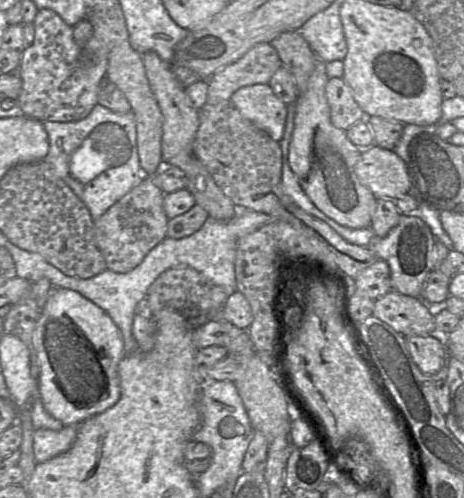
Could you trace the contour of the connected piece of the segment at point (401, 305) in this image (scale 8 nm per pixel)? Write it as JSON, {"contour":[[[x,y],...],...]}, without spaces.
{"contour":[[[394,290],[374,300],[373,315],[405,337],[436,333],[434,315],[427,302]]]}

